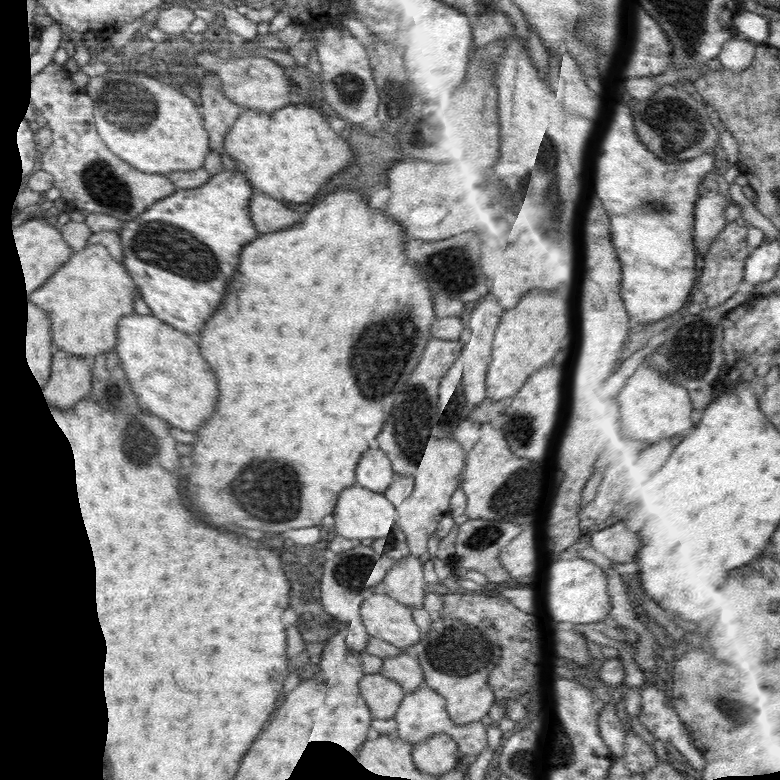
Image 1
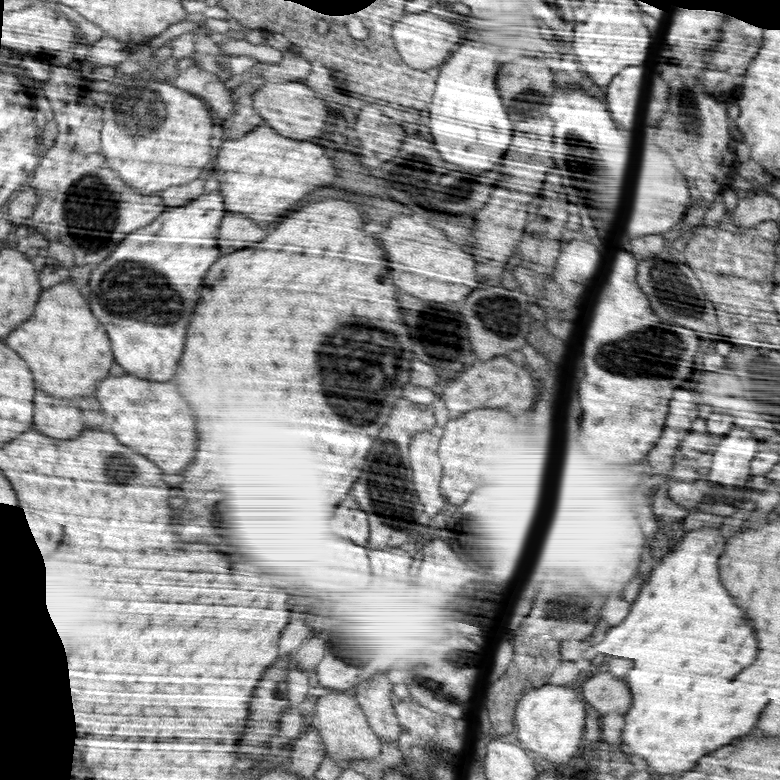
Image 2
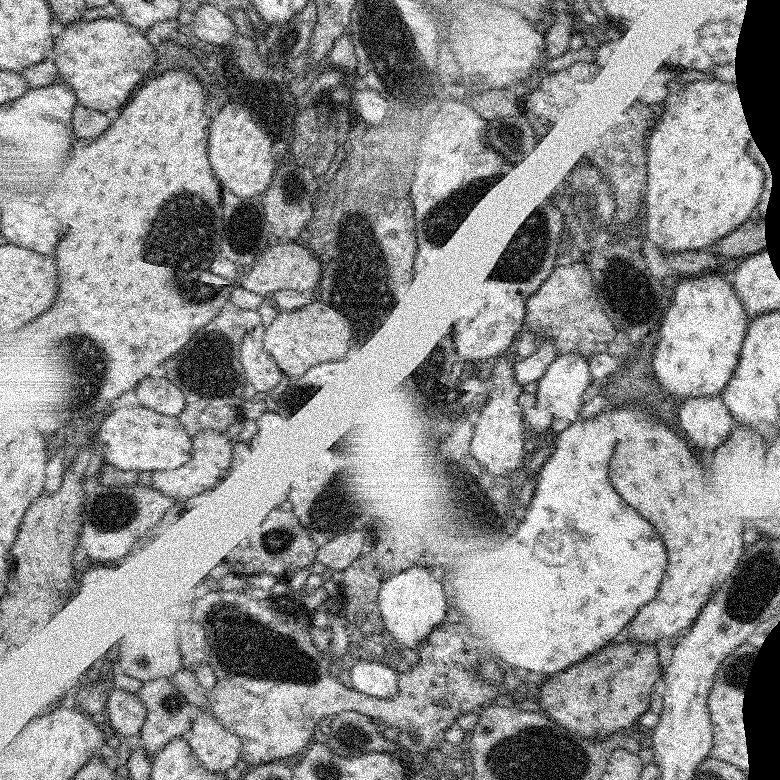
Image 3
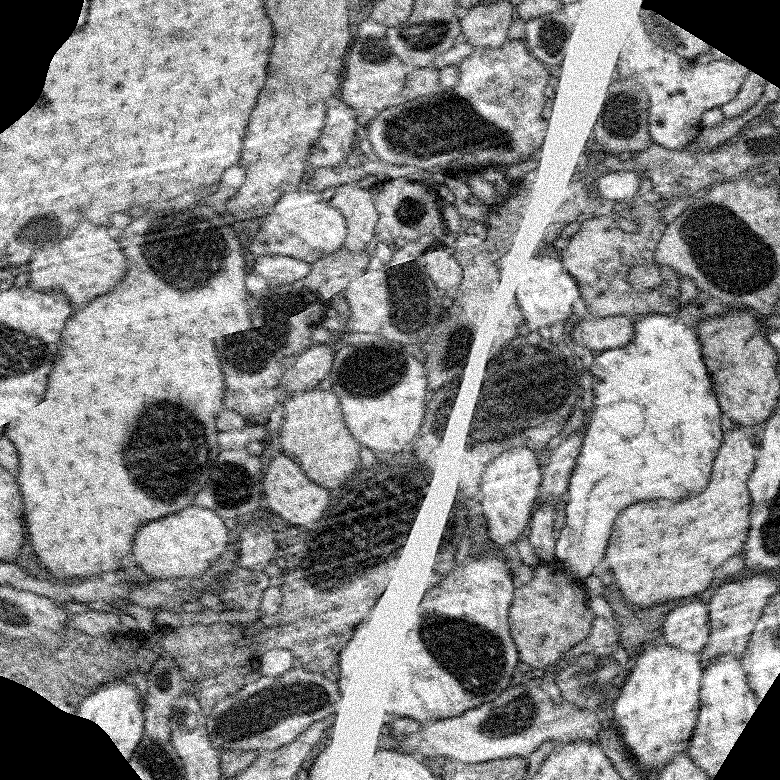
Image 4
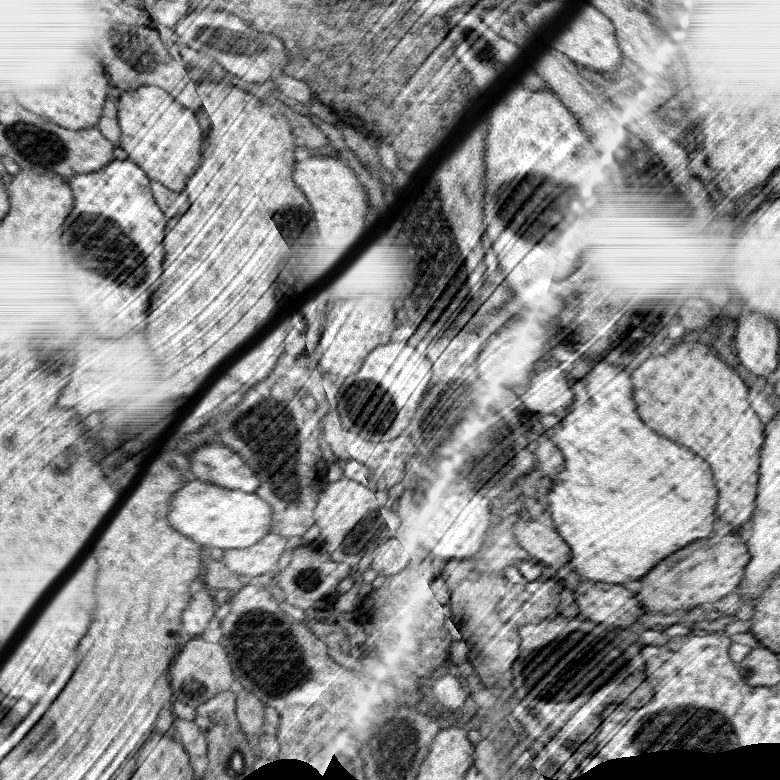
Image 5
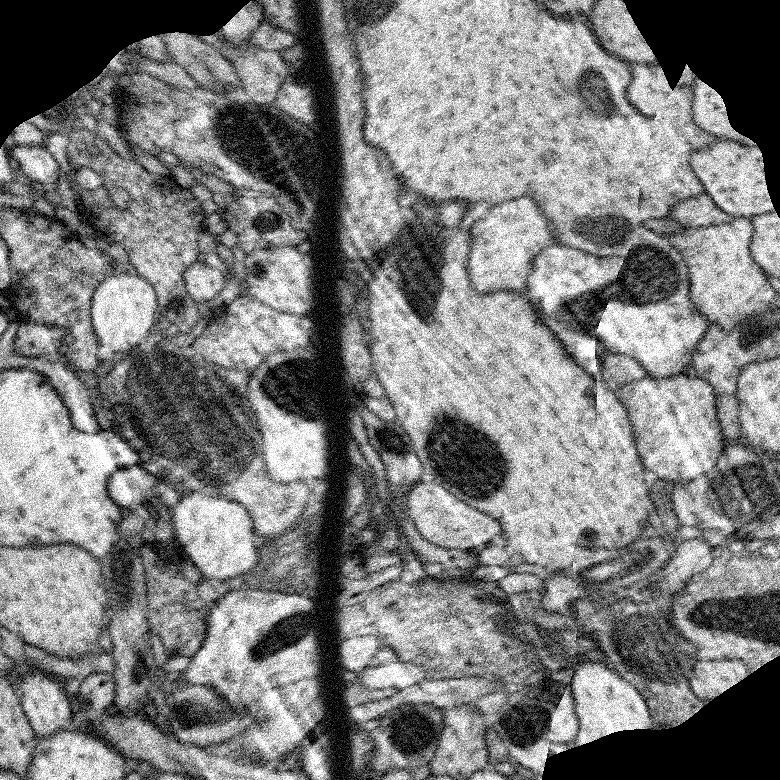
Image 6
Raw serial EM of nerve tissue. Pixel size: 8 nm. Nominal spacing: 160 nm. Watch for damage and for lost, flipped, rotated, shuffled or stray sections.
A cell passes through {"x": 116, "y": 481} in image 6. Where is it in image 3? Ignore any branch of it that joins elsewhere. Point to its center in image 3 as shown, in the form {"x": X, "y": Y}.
{"x": 531, "y": 368}

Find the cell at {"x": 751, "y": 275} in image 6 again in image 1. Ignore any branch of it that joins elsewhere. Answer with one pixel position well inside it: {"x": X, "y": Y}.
{"x": 86, "y": 296}

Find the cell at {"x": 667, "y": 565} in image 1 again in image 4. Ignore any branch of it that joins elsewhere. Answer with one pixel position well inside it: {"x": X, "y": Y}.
{"x": 655, "y": 432}

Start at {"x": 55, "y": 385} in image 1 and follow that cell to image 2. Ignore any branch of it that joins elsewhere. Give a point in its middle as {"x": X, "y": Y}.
{"x": 57, "y": 419}

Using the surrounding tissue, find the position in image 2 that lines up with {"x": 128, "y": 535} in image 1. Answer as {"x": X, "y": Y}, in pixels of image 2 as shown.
{"x": 147, "y": 580}

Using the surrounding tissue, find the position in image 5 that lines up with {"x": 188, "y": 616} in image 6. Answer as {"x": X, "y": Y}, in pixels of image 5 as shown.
{"x": 594, "y": 285}

